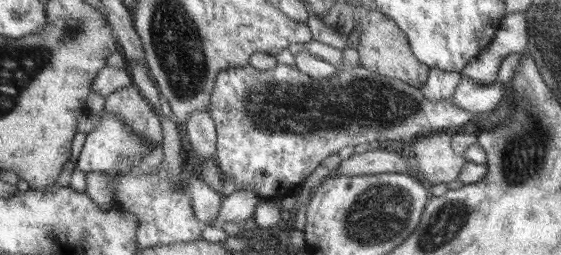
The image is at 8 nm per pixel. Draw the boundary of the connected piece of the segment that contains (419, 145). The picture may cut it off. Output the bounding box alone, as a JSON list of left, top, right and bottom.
[406,131,467,185]

